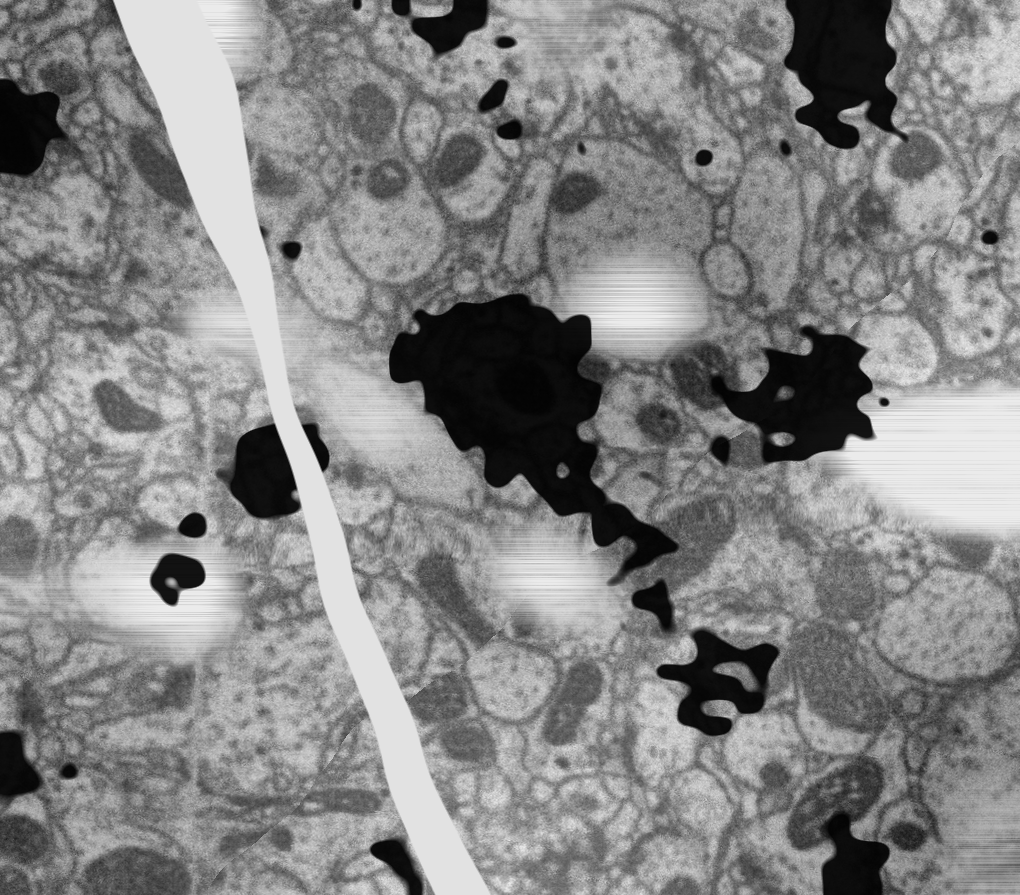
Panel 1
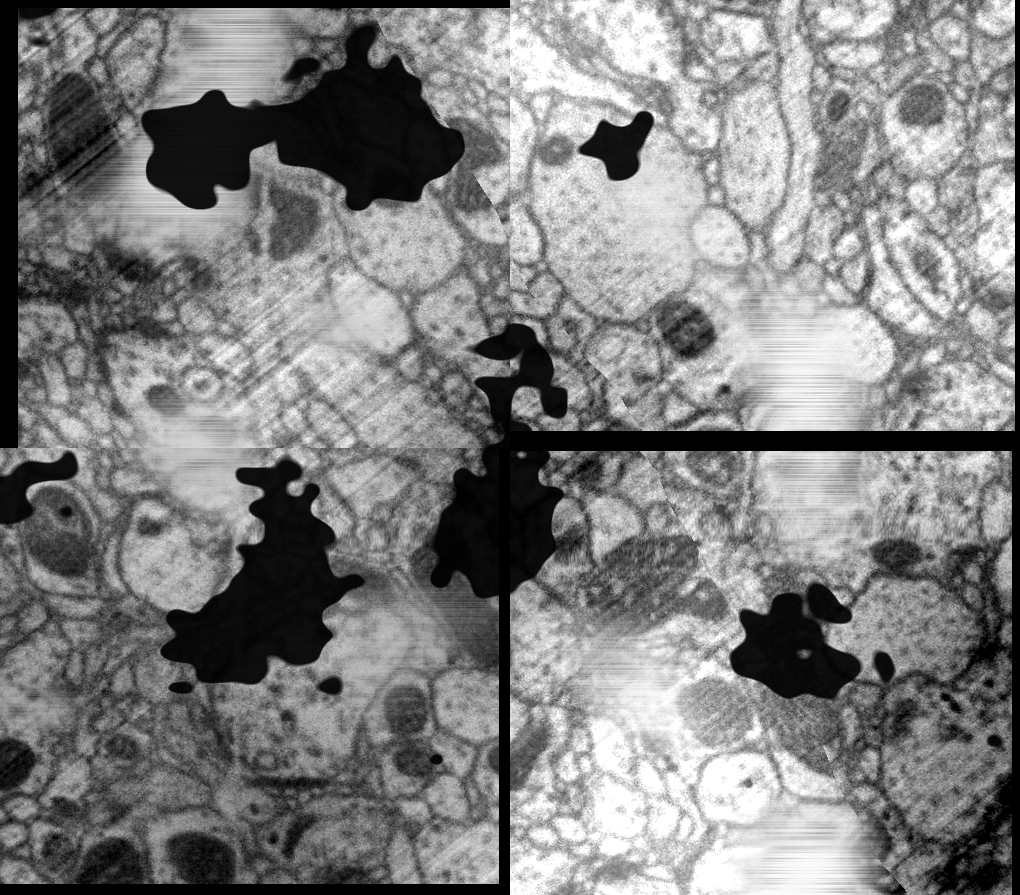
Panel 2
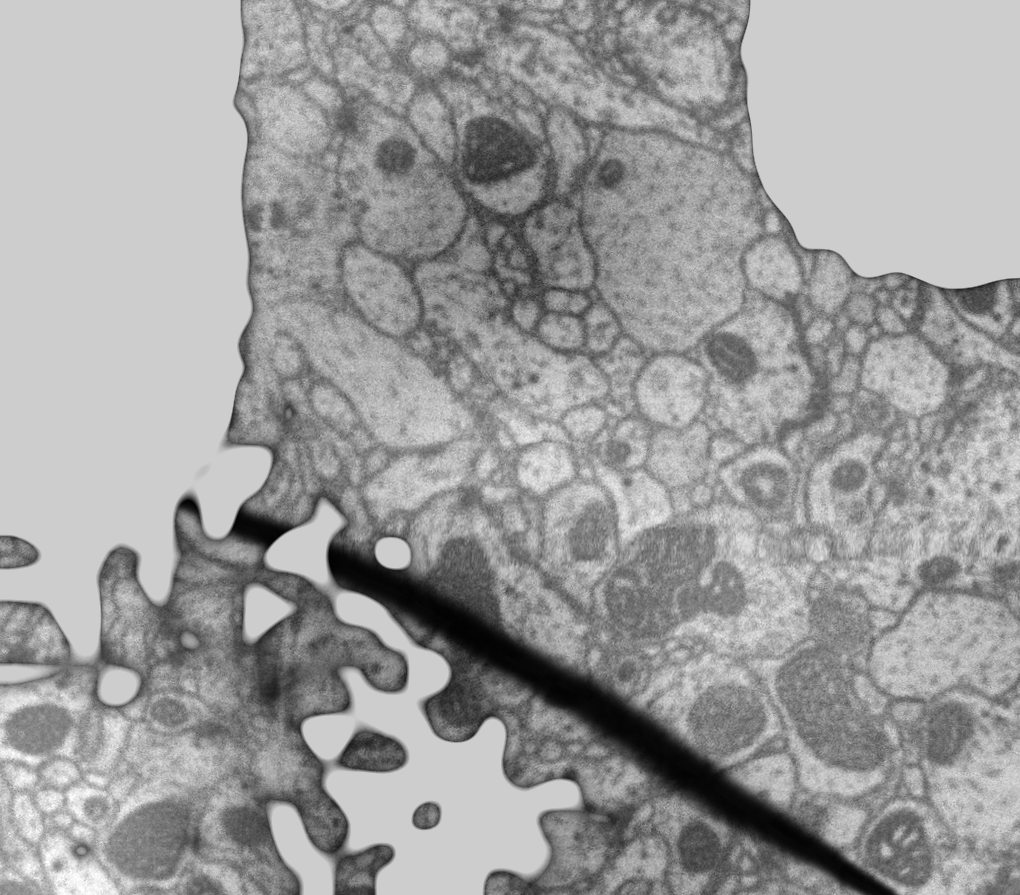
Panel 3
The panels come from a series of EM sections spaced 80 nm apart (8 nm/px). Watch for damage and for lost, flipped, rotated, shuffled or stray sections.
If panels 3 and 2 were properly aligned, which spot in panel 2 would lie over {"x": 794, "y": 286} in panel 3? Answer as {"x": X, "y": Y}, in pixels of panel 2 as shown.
{"x": 745, "y": 258}

